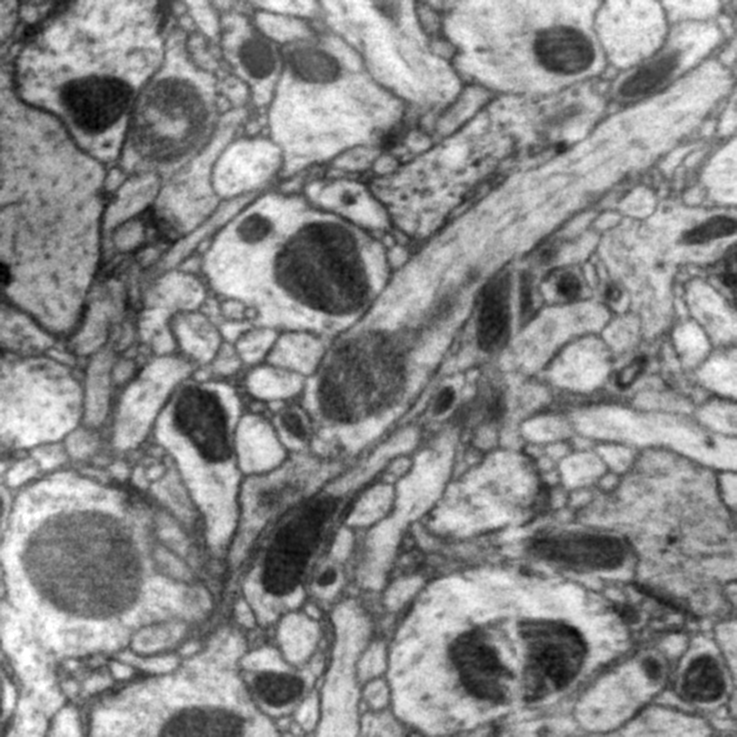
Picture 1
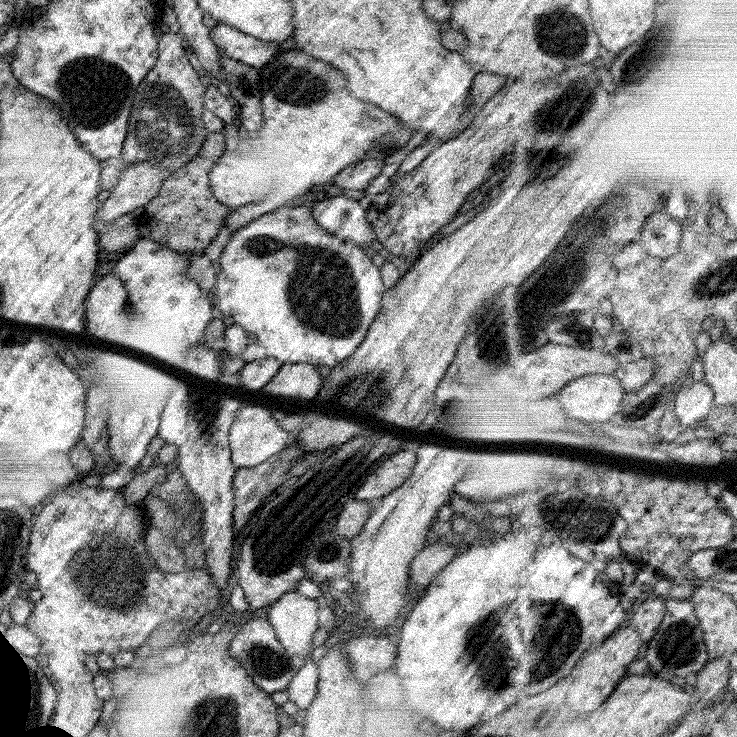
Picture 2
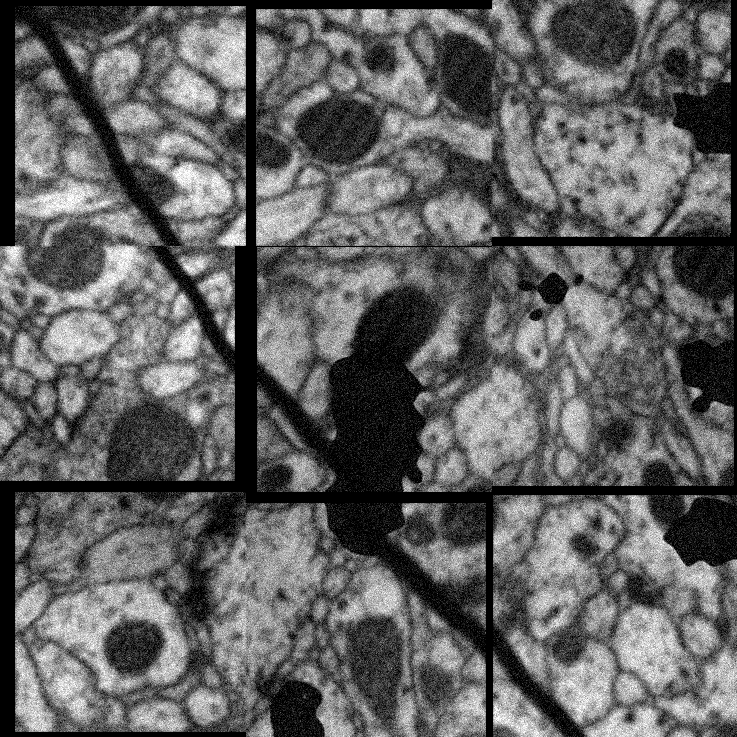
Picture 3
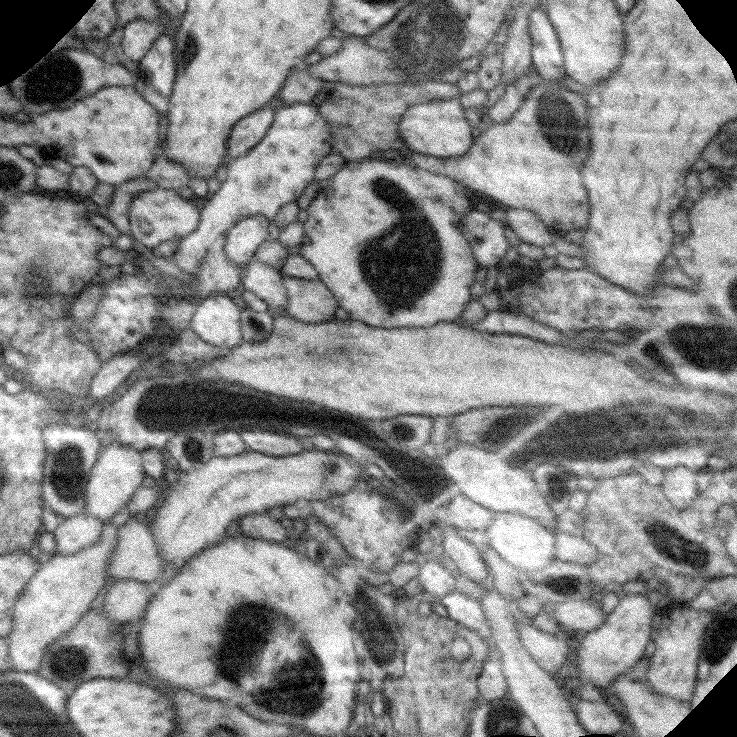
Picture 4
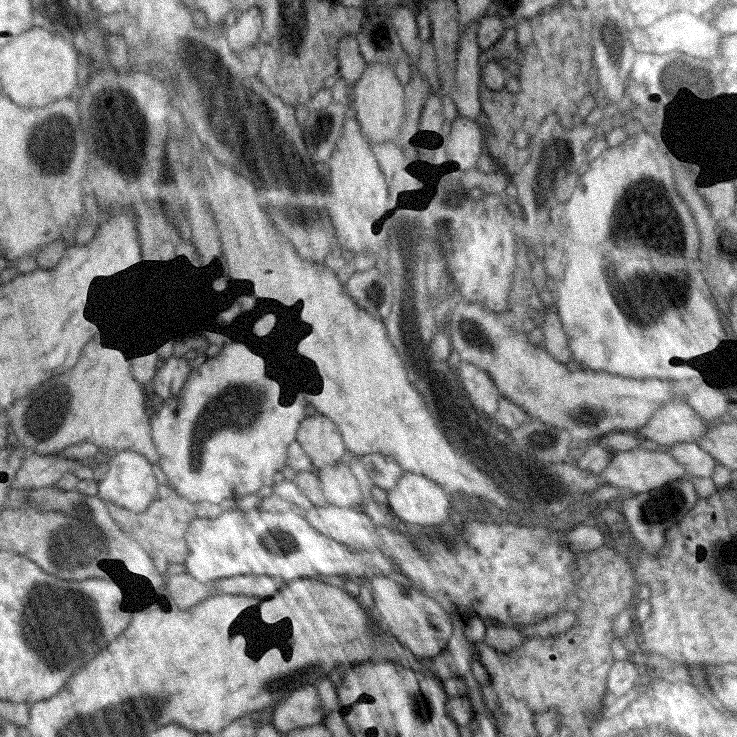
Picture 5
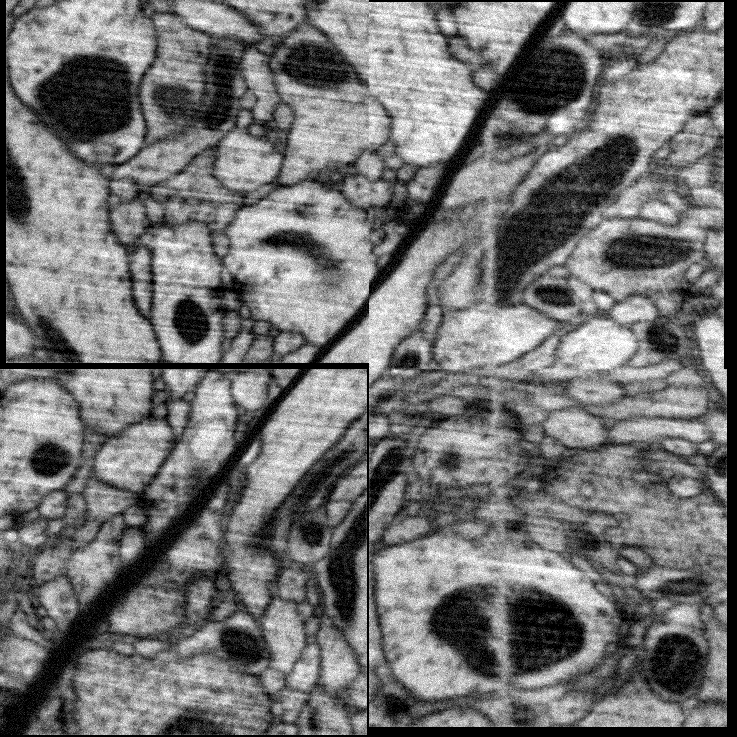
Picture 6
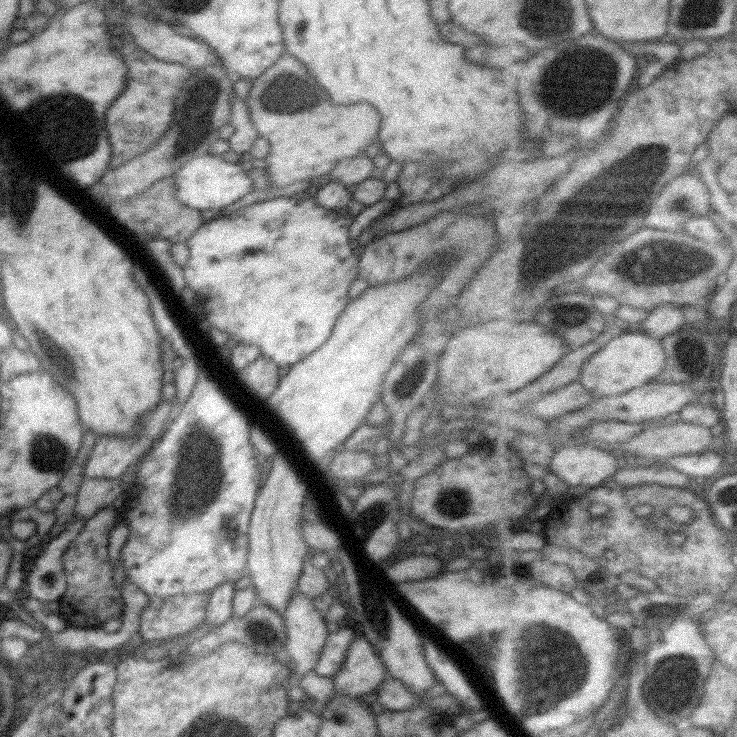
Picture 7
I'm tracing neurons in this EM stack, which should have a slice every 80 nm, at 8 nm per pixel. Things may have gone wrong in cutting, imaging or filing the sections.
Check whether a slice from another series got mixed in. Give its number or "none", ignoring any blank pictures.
3

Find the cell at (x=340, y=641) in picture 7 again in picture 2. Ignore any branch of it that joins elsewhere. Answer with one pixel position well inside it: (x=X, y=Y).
(x=301, y=691)

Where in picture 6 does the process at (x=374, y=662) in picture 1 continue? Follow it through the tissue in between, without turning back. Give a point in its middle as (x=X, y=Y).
(x=339, y=665)

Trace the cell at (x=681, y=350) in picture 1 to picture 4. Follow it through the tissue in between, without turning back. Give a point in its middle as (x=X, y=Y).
(x=584, y=618)

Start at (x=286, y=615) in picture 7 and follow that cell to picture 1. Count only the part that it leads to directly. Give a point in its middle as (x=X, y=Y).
(x=296, y=635)

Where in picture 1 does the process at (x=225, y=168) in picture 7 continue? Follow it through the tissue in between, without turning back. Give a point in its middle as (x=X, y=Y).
(x=247, y=163)

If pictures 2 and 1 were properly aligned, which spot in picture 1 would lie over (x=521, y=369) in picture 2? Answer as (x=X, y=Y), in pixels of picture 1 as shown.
(x=518, y=341)

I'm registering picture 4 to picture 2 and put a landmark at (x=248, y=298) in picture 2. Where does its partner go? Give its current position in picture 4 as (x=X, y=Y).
(x=331, y=213)

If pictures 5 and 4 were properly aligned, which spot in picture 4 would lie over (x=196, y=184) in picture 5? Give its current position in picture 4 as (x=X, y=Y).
(x=621, y=367)

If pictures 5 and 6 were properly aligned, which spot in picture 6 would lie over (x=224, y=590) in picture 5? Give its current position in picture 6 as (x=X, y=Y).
(x=134, y=263)

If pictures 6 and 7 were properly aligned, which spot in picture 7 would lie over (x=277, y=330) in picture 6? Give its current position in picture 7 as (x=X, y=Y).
(x=232, y=346)

